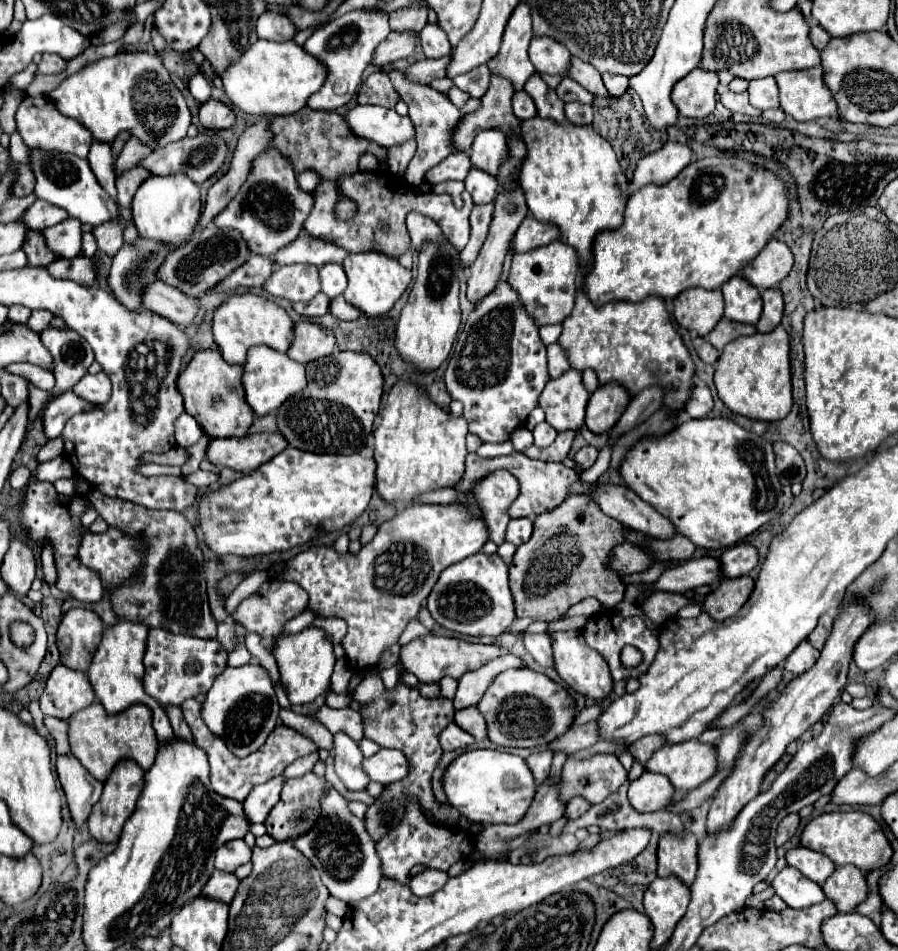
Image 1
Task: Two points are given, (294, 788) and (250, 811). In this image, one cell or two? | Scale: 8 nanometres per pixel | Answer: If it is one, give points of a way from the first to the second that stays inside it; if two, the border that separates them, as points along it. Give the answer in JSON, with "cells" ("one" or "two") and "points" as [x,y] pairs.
{"cells":"two","points":[[264,823],[265,819],[267,818],[267,815],[270,814],[271,809],[279,802],[280,794],[283,785],[285,785],[286,783],[286,779]]}

